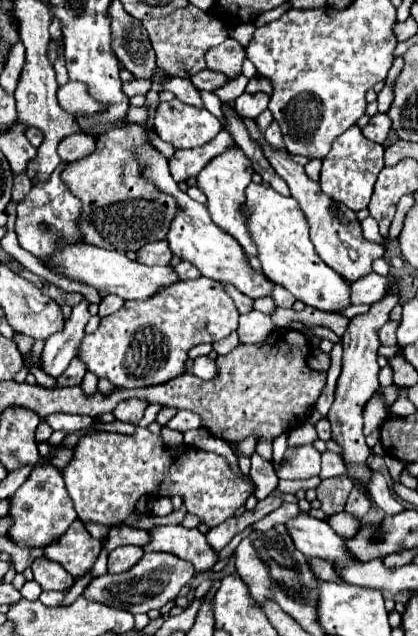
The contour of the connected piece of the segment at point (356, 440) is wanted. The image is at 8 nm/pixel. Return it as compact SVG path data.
M394 284L390 288L388 296L382 302L372 304L370 312L352 318L346 334L342 336L344 362L342 362L342 374L340 374L338 386L336 386L336 400L334 400L332 408L330 408L330 412L328 412L328 420L332 424L332 438L334 438L334 442L344 448L344 462L346 462L346 468L348 468L348 476L356 482L356 486L362 486L364 482L360 482L360 480L366 480L368 474L372 472L366 466L366 462L364 462L370 456L370 448L368 448L368 444L364 440L364 434L362 434L362 408L368 402L368 398L380 386L378 384L380 366L376 362L378 360L376 350L380 346L380 340L378 340L376 332L388 320L388 314L398 304L398 300L400 300L400 292L398 292L398 286Z

